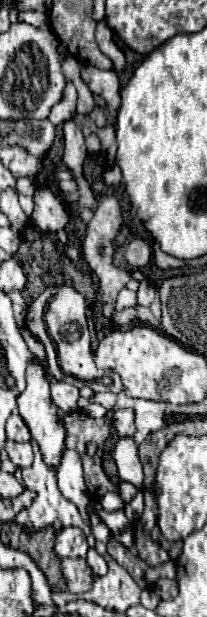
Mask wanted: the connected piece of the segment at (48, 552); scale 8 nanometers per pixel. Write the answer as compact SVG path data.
M24 528L22 536L24 542L20 542L19 550L28 553L38 568L46 574L48 584L52 584L52 590L66 590L66 582L60 572L60 560L54 554L54 530L44 528L31 532Z

